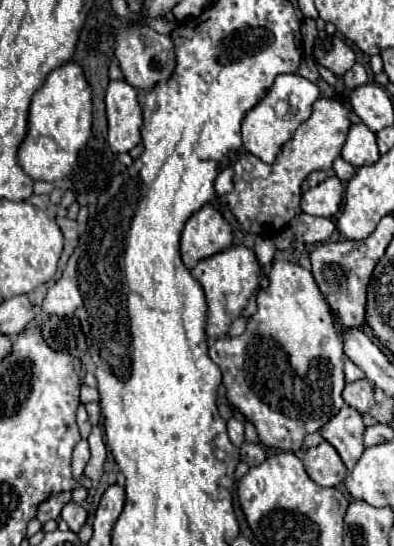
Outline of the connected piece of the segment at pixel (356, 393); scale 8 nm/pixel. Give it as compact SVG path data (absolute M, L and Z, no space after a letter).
M362 379L362 381L354 381L354 383L348 383L344 387L344 393L342 393L344 401L354 407L358 413L368 413L372 403L374 403L374 389L370 385L368 379Z

